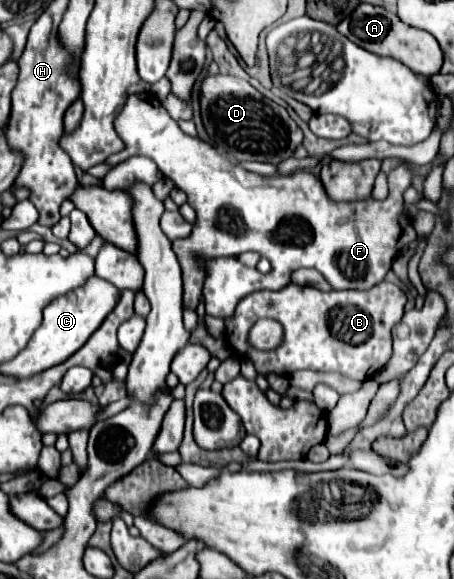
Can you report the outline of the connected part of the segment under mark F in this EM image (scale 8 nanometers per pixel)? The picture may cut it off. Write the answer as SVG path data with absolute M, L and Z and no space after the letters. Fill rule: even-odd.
M134 94L128 96L122 112L114 120L116 132L126 144L126 148L118 154L112 154L106 164L116 166L122 160L130 156L148 156L156 162L160 172L174 182L176 188L184 190L188 196L188 204L196 210L198 224L192 228L192 234L184 240L174 240L172 248L180 260L182 276L184 276L184 306L190 304L192 308L198 306L198 298L204 286L204 298L206 298L206 312L218 318L232 316L238 300L242 300L246 294L254 290L280 290L290 282L290 274L298 268L316 268L334 290L370 290L372 286L380 284L390 270L390 262L394 254L410 244L416 238L416 232L410 224L410 220L402 212L402 192L410 186L410 170L406 166L398 166L388 176L390 194L386 200L376 202L372 198L352 204L334 204L324 188L322 182L308 174L308 172L294 172L288 176L260 176L254 172L248 172L240 168L238 164L230 162L226 156L216 152L208 142L202 142L200 138L192 138L180 130L180 126L170 118L166 108L160 104L160 100L154 94ZM244 252L258 252L264 258L270 260L272 272L260 274L256 268L250 268L242 264L238 254ZM218 258L210 264L208 276L202 260Z

